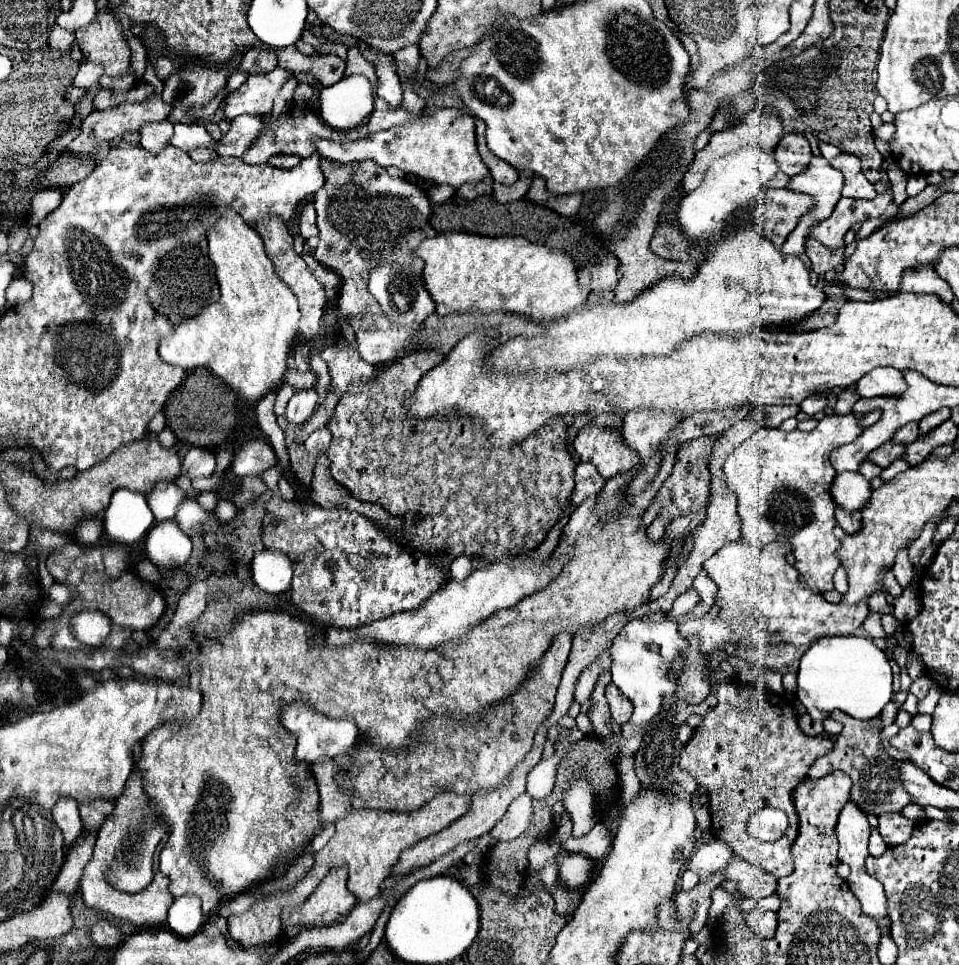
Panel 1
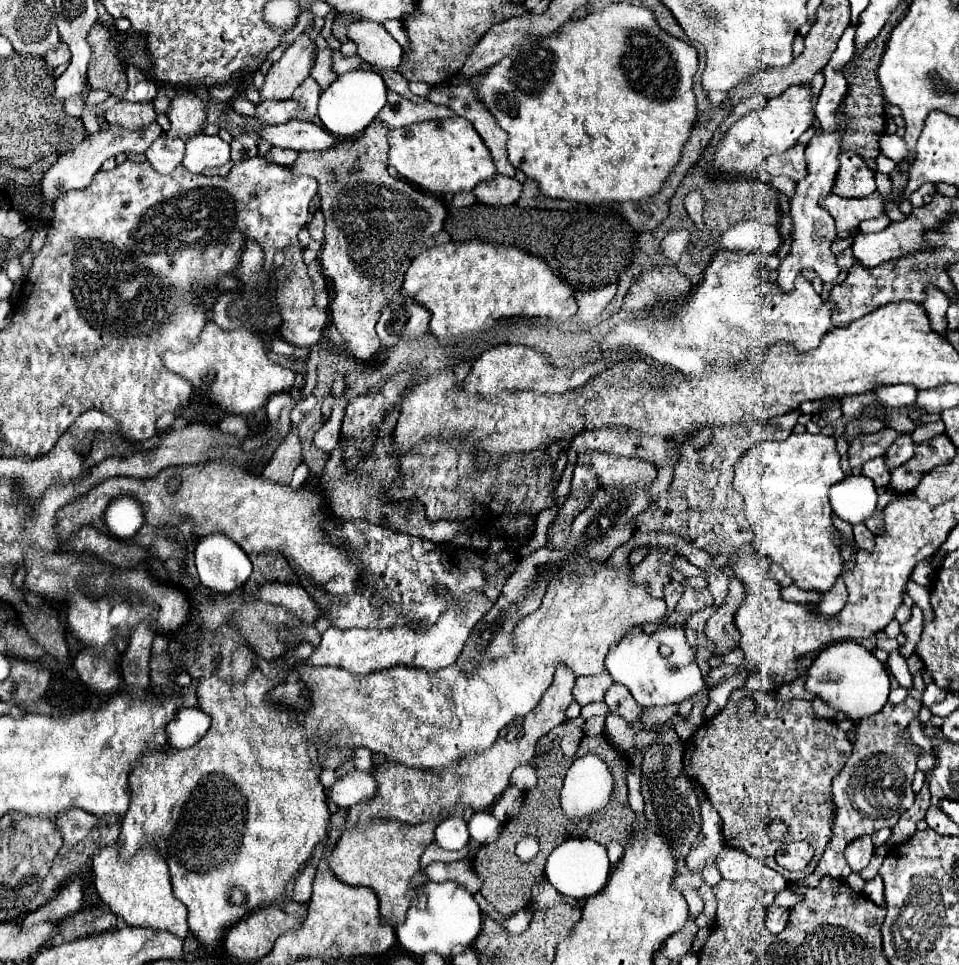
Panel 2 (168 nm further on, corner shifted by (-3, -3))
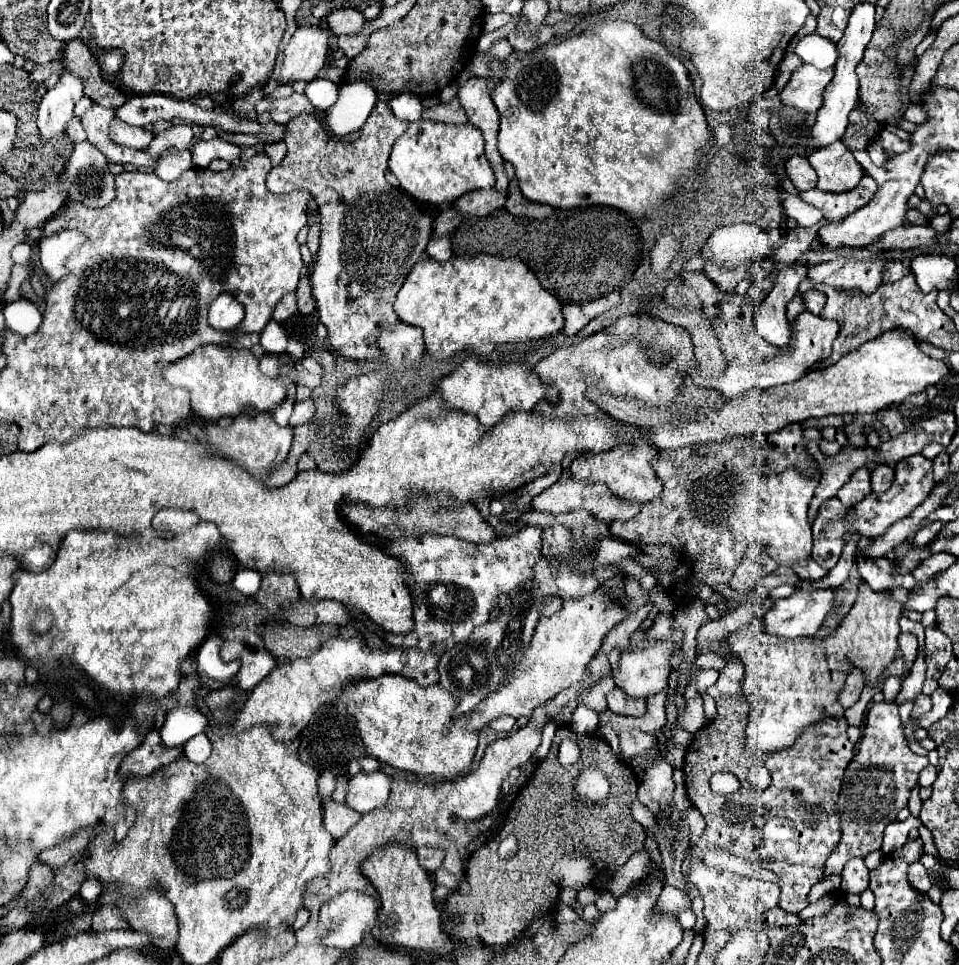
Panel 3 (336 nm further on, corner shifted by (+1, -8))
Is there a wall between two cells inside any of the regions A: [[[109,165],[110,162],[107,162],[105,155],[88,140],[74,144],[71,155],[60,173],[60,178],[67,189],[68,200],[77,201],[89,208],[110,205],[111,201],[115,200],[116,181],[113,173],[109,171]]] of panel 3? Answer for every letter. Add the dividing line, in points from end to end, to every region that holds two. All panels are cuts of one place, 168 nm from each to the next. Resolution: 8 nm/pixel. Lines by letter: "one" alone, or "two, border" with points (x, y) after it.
A: one

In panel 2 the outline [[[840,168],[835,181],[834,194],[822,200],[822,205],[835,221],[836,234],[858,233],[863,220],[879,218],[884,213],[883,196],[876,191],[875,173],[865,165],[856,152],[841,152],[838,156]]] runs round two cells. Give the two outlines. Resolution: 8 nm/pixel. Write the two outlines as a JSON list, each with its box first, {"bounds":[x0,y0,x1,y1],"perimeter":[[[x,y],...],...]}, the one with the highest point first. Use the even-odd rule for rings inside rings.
[{"bounds":[834,152,876,198],"perimeter":[[[841,152],[840,168],[834,194],[844,198],[867,198],[876,191],[875,173],[865,165],[856,152]]]},{"bounds":[822,191,884,234],"perimeter":[[[875,191],[867,198],[844,198],[832,194],[822,200],[822,205],[835,221],[836,234],[858,233],[863,220],[879,218],[884,213],[883,196]]]}]

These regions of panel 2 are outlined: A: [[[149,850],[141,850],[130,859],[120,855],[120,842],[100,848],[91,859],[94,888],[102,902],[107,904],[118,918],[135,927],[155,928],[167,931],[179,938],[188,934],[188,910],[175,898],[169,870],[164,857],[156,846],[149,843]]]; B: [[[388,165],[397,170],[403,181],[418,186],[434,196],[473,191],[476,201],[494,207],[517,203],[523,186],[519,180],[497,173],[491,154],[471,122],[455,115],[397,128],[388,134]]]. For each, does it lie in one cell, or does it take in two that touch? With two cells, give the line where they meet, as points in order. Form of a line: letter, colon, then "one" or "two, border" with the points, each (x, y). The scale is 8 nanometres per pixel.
A: one
B: two, border (496, 172), (489, 179), (479, 183), (471, 190)

